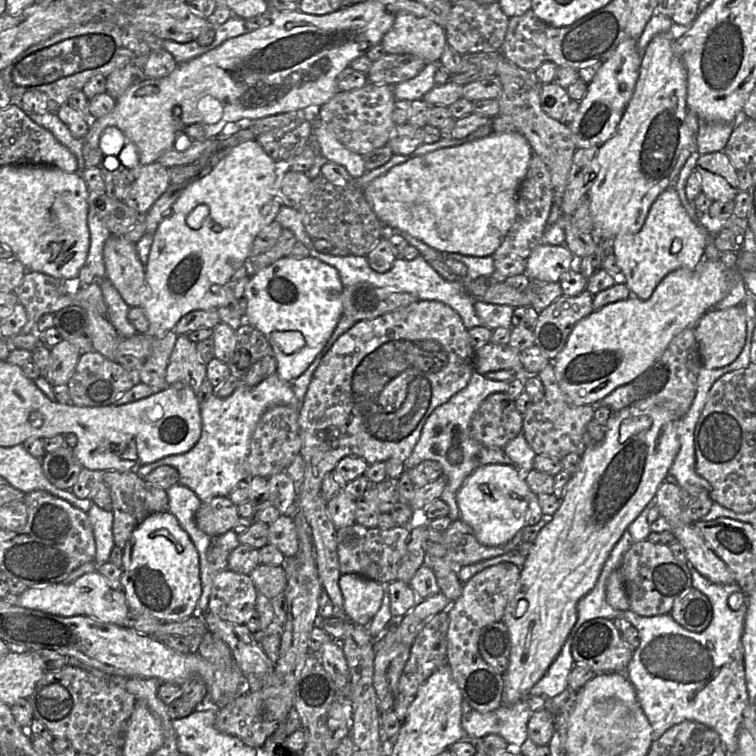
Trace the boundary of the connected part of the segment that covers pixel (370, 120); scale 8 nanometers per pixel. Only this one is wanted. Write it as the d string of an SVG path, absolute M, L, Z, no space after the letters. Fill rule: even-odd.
M367 83L357 90L338 92L318 109L318 119L328 125L339 142L346 148L363 156L386 146L396 127L392 120L396 101L394 86Z

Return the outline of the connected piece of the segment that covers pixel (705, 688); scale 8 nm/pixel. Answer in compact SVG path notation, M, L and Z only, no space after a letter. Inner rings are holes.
M653 499L640 513L640 515L628 526L617 544L612 549L606 560L601 574L594 588L585 595L577 605L577 621L570 632L570 635L564 643L561 651L552 662L544 676L531 688L530 695L545 696L551 698L549 702L549 712L554 716L569 701L575 691L568 688L568 676L575 662L571 654L571 643L578 629L589 620L596 618L606 618L614 620L622 617L628 620L635 627L640 636L640 645L633 651L632 658L627 667L627 678L634 686L639 703L647 716L652 727L653 741L659 739L668 729L680 724L685 720L692 720L702 723L716 731L727 751L733 753L738 748L738 733L743 721L744 710L748 702L748 691L745 680L744 650L741 641L744 619L747 611L747 596L737 582L729 584L713 583L704 577L691 563L690 574L692 578L692 587L702 592L709 599L713 616L709 626L702 632L696 633L689 631L678 624L670 614L663 614L651 617L643 617L633 611L616 610L609 605L606 600L606 582L609 575L619 569L624 554L630 549L634 542L647 540L651 532L647 516L651 508L655 506ZM732 594L737 594L739 598L739 608L734 610L730 608L728 599Z

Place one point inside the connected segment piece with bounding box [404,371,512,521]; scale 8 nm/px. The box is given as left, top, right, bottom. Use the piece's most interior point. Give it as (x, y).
(448, 426)

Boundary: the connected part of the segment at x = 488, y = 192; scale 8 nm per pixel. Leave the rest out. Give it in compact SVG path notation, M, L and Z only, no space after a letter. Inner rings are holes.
M492 133L479 140L440 149L394 166L370 182L363 189L363 194L385 227L408 233L441 253L491 256L514 224L518 190L533 155L528 140L521 133Z

